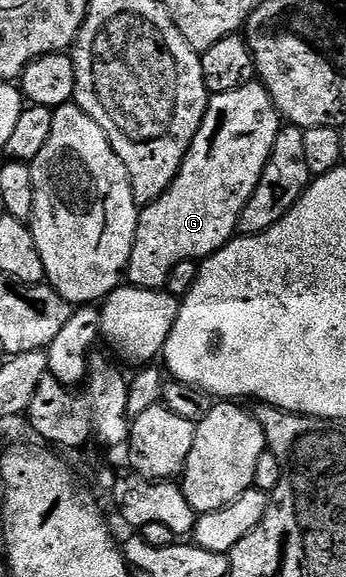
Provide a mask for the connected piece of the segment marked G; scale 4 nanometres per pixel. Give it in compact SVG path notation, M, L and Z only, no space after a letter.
M260 82L218 92L210 99L203 122L181 163L179 174L158 200L140 209L127 269L130 285L135 288L164 289L169 283L171 270L175 270L179 262L203 261L234 239L239 218L255 186L259 186L259 178L271 158L275 138L282 126L283 117L273 104L271 94Z

